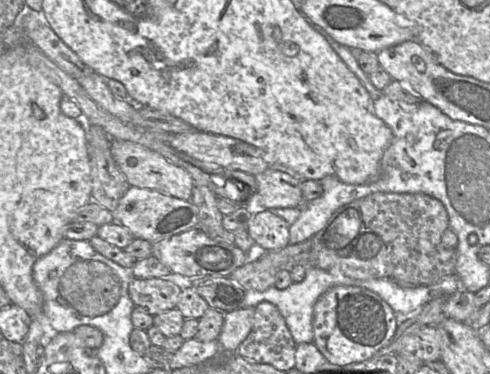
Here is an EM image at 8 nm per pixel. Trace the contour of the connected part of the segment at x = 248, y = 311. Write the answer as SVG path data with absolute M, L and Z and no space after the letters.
M240 308L224 315L224 323L217 341L225 353L236 353L252 328L254 308Z

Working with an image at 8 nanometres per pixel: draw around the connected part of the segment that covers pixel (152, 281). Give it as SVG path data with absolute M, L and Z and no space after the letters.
M168 277L137 279L129 284L128 293L135 307L154 316L177 307L181 288Z

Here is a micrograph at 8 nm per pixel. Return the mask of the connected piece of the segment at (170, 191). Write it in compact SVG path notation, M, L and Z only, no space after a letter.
M121 139L111 140L110 151L115 163L131 186L158 190L179 199L191 199L195 186L192 176L159 153L140 144Z

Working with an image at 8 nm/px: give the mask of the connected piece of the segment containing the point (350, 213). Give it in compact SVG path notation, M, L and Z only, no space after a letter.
M376 192L355 200L336 210L327 224L311 238L310 265L327 271L341 271L345 276L358 280L390 279L403 287L427 286L452 275L455 271L456 249L446 248L441 242L442 234L448 228L448 215L444 205L423 193L382 193Z

